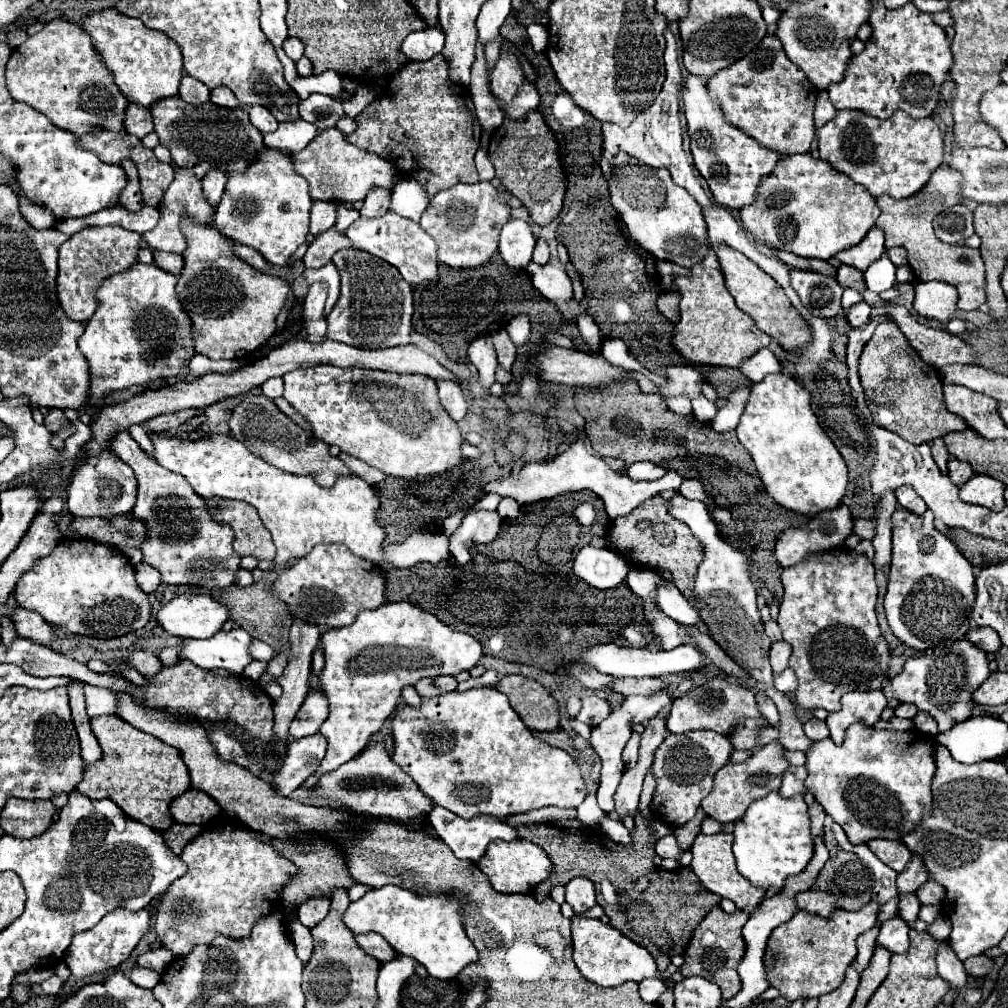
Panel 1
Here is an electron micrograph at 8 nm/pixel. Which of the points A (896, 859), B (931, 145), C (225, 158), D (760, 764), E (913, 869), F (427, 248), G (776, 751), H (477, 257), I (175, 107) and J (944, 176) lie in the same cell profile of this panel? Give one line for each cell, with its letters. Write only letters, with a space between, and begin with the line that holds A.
A
B
C I
D G
E
F
H
J

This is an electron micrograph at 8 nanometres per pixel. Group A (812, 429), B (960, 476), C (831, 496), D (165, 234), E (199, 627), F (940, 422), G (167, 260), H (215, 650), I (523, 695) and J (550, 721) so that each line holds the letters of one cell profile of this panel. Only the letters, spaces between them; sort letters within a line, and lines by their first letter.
A C
B
D
E
F
G
H
I J

